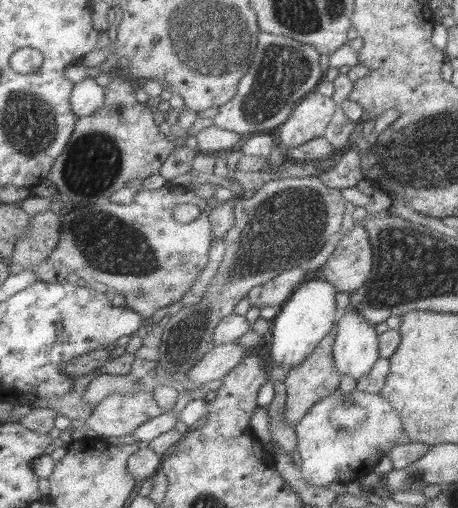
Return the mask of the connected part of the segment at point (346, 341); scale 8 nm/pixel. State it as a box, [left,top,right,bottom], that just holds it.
[333,311,381,382]

